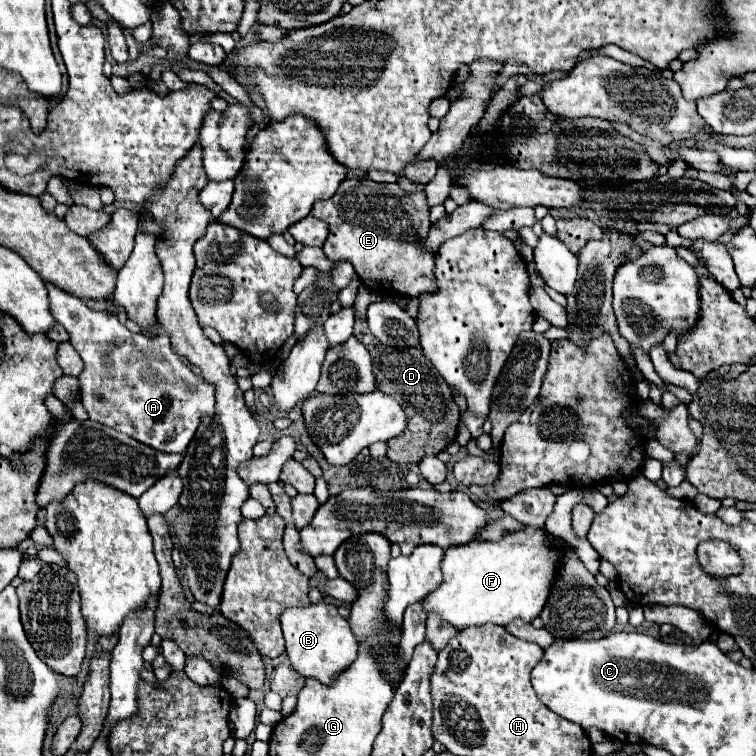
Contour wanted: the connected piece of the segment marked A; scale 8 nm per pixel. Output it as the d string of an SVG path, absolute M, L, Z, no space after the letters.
M47 284L51 312L57 322L69 332L73 348L79 352L85 368L79 374L81 386L81 402L93 422L105 424L123 432L151 448L161 452L185 452L195 430L199 428L205 416L215 416L215 388L203 376L193 374L191 368L183 362L179 354L171 348L171 338L167 334L161 336L145 336L141 332L127 330L125 324L117 320L111 312L97 312L85 306L83 300L75 296L65 296L65 292L57 292L53 284Z

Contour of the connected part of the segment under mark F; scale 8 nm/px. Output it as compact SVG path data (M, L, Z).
M525 528L499 542L465 544L465 548L445 550L441 570L443 582L421 600L425 614L437 614L457 630L469 626L507 626L521 618L531 622L541 614L559 564L559 550L547 542L543 528Z

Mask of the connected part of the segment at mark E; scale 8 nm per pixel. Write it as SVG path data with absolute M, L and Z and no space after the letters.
M347 178L339 184L339 190L329 200L313 204L311 214L329 224L329 236L323 244L323 252L329 260L349 260L363 286L377 290L381 296L407 296L433 294L437 290L435 278L435 252L427 252L425 240L431 228L429 204L425 192L405 192L397 184L377 184L369 178Z

